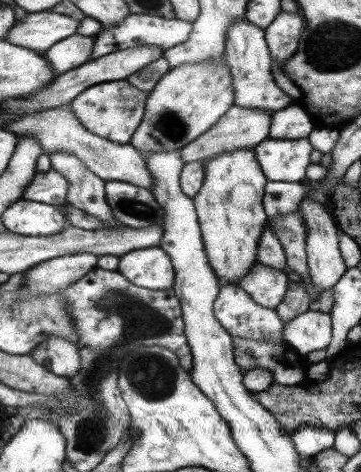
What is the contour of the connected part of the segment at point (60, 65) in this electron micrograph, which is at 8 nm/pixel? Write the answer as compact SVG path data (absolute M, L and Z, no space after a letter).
M75 34L52 45L43 55L56 73L62 75L92 58L94 41L92 37Z

